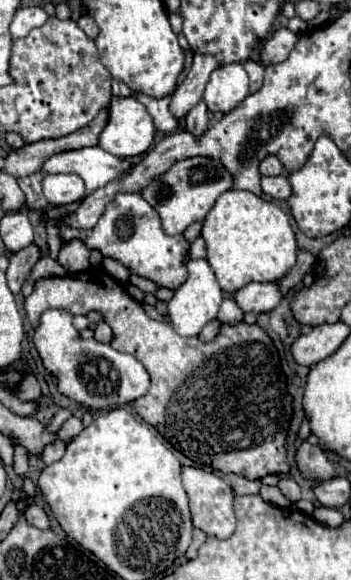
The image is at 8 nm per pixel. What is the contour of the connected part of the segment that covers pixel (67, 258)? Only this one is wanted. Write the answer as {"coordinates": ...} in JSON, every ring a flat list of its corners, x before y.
{"coordinates":[[73,240,67,246,63,246,57,260,65,268,69,268,71,274,77,274,77,272,83,272,83,270,91,268,91,264,89,264,89,248,81,240]]}

